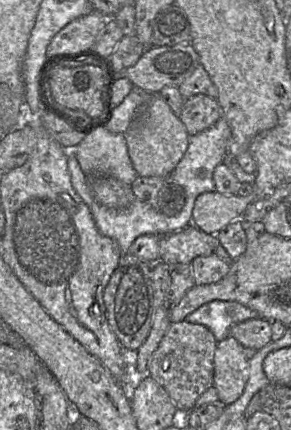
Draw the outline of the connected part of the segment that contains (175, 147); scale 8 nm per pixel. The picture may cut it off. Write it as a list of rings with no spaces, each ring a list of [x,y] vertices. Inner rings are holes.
[[[155,94],[141,107],[124,133],[128,153],[138,176],[168,176],[184,156],[189,138],[185,125],[166,101]]]

